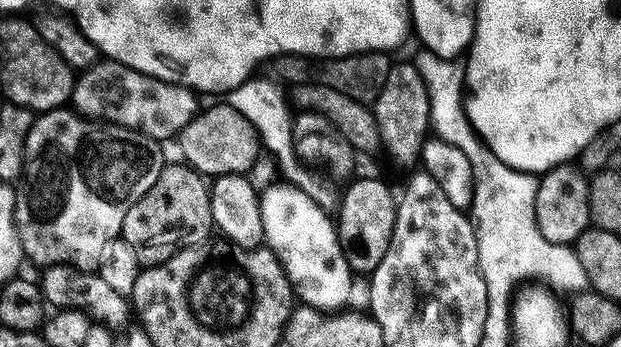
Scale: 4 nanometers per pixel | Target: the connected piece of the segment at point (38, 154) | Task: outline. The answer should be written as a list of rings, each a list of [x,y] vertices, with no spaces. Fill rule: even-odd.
[[[67,106],[55,107],[52,111],[45,111],[35,116],[30,133],[24,145],[24,169],[18,185],[26,185],[32,203],[32,217],[36,223],[22,225],[22,217],[16,217],[16,232],[25,256],[38,263],[39,268],[74,267],[78,271],[91,271],[99,268],[102,248],[106,241],[121,238],[120,230],[124,224],[126,213],[134,201],[158,181],[158,173],[166,166],[164,151],[159,142],[143,135],[141,131],[131,131],[128,127],[119,127],[116,123],[93,121],[84,118],[79,111]],[[62,179],[70,179],[70,191],[64,211],[56,219],[52,219],[52,195],[62,193]]]

